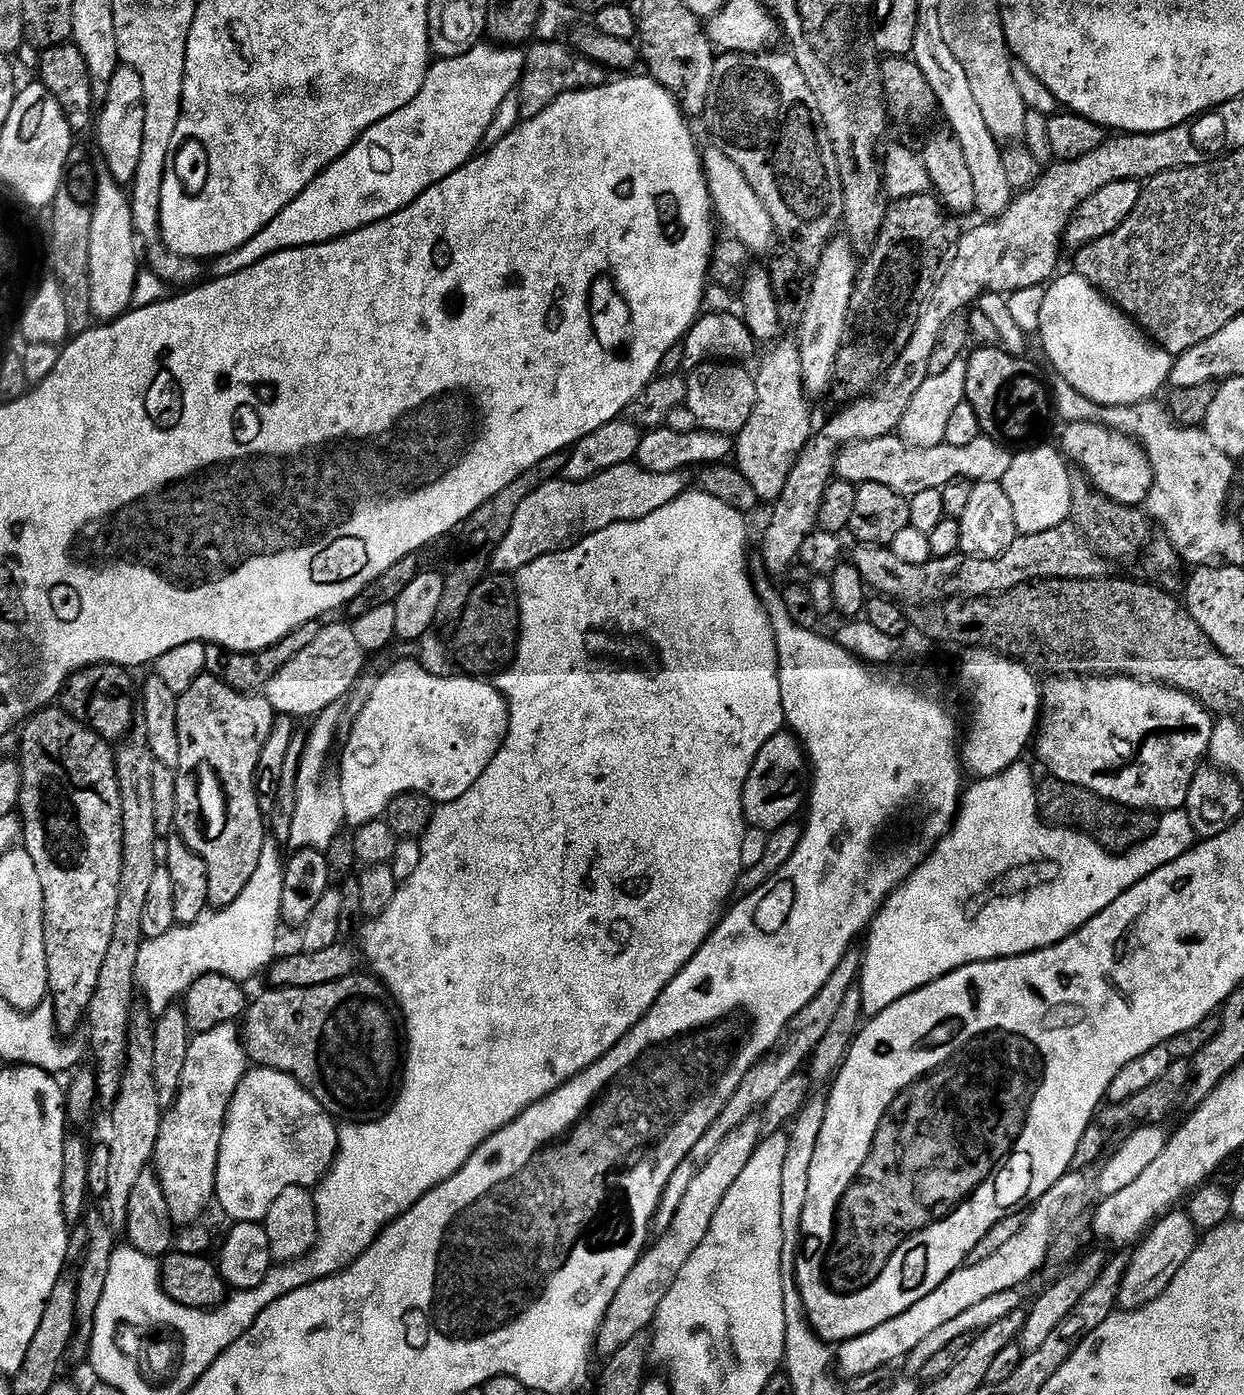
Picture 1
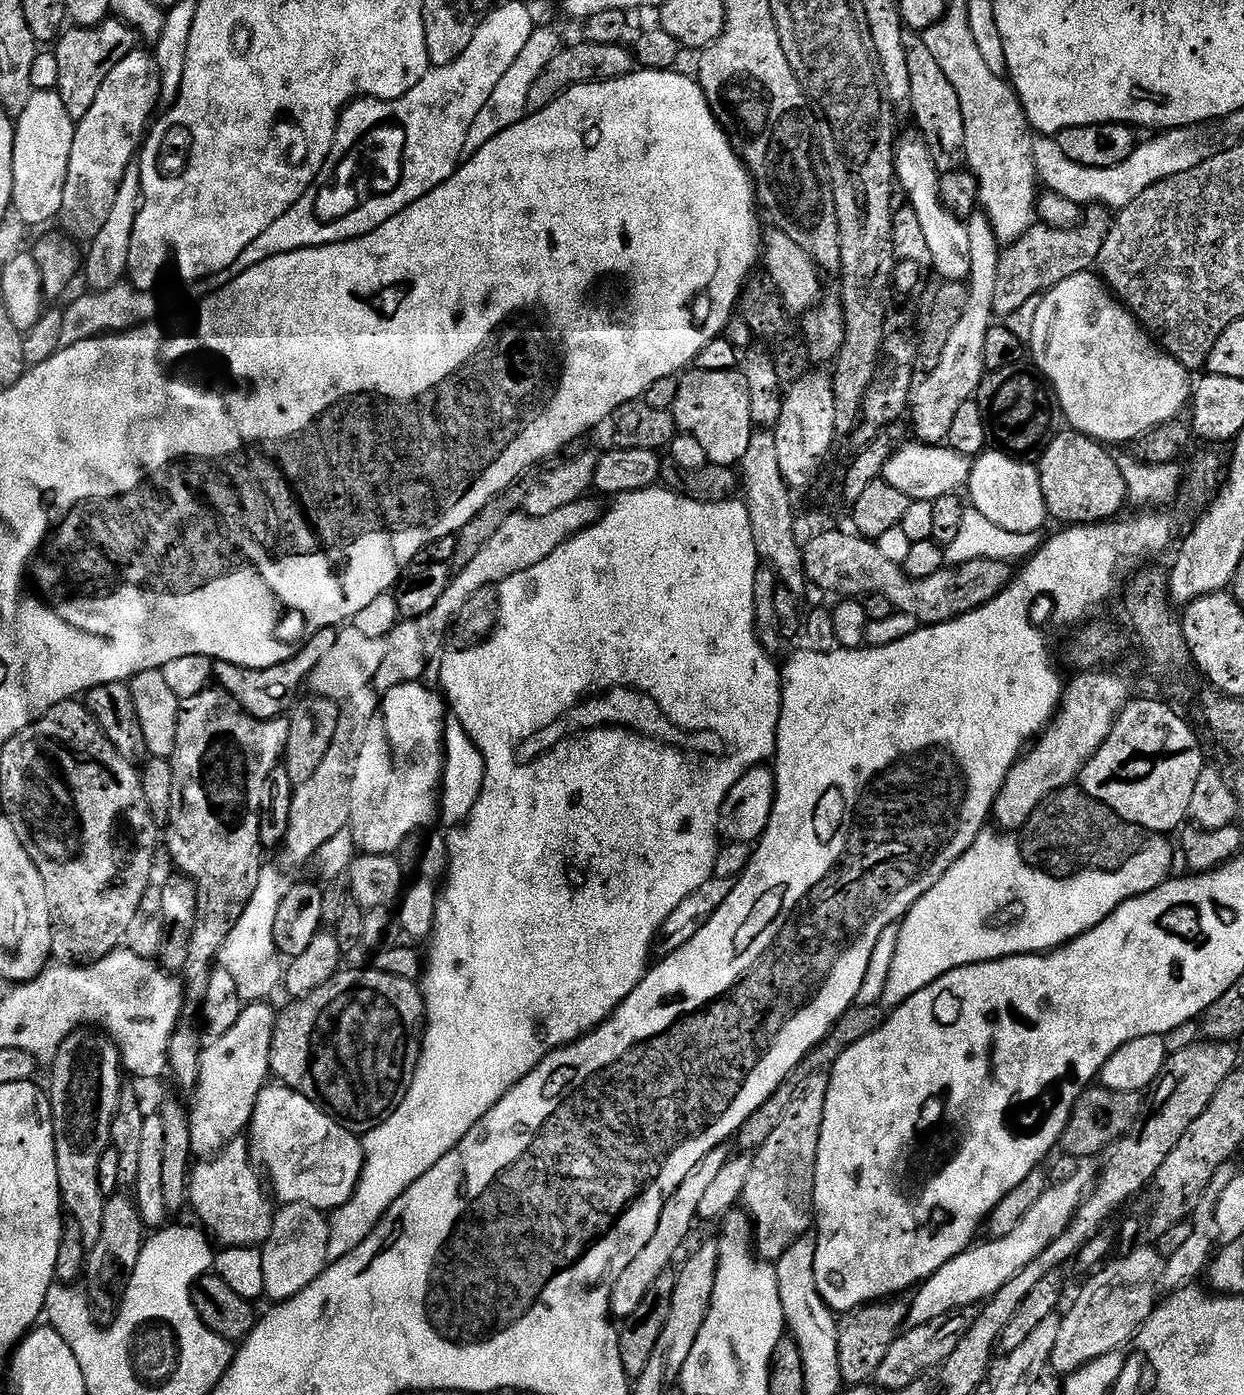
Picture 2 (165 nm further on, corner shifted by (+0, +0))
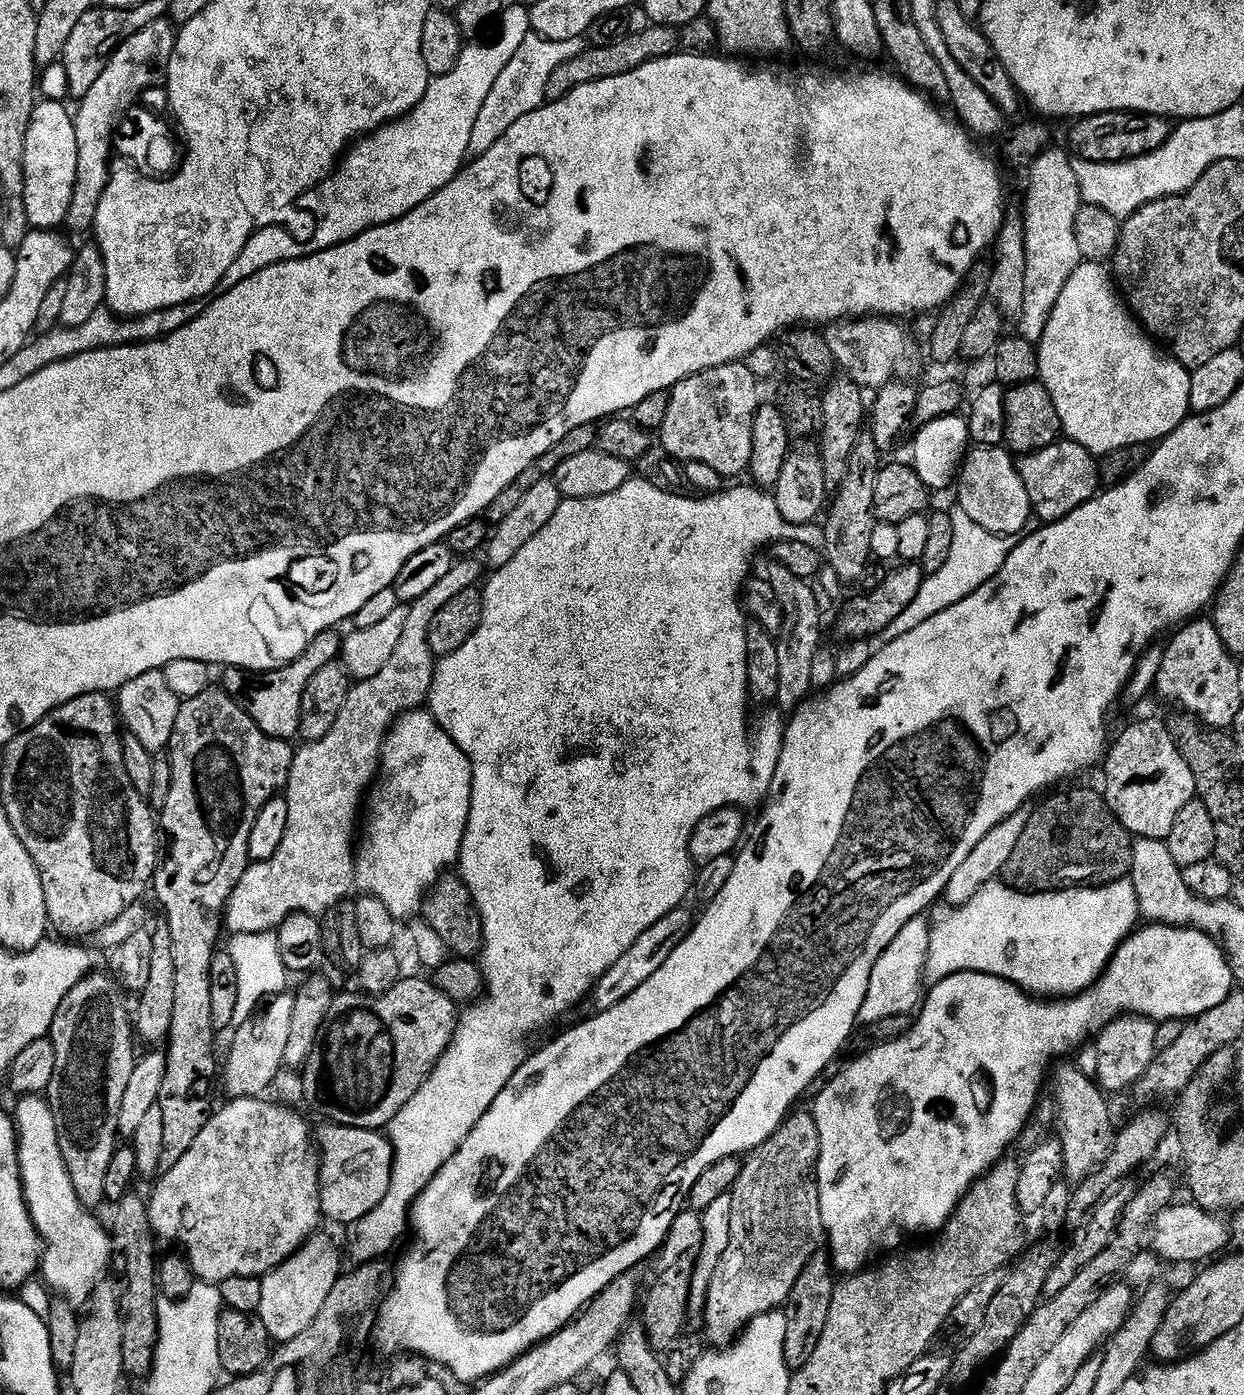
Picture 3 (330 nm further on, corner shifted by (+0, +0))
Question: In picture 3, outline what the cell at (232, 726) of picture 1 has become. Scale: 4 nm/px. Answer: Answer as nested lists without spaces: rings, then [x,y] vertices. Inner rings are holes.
[[[210,686],[202,694],[198,694],[198,698],[190,698],[183,701],[178,710],[178,722],[174,722],[174,734],[172,740],[167,746],[167,751],[170,753],[172,761],[172,785],[170,786],[170,798],[166,798],[166,806],[159,813],[158,824],[168,835],[168,840],[172,845],[168,848],[168,860],[161,859],[159,861],[156,875],[154,877],[154,892],[156,888],[156,896],[160,899],[160,904],[164,907],[166,923],[172,934],[174,942],[174,1018],[170,1018],[170,1034],[166,1041],[166,1051],[168,1061],[166,1062],[166,1078],[162,1080],[162,1094],[160,1095],[159,1106],[162,1110],[162,1162],[160,1163],[161,1173],[170,1171],[179,1160],[186,1155],[186,1150],[190,1150],[190,1146],[194,1146],[194,1141],[198,1139],[198,1134],[202,1134],[202,1126],[206,1126],[208,1117],[214,1111],[214,1103],[212,1104],[212,1087],[217,1087],[218,1084],[218,1053],[215,1048],[216,1027],[214,1026],[214,1014],[212,1013],[210,1003],[210,964],[214,962],[220,940],[220,928],[216,923],[221,923],[222,913],[228,907],[228,900],[234,894],[234,890],[242,878],[248,873],[248,847],[250,846],[250,830],[254,830],[254,822],[258,818],[258,814],[262,810],[262,806],[266,806],[266,802],[270,802],[278,794],[283,793],[288,787],[288,775],[290,774],[290,766],[292,765],[292,757],[294,755],[293,745],[287,740],[279,740],[273,736],[268,736],[254,722],[254,718],[250,718],[250,714],[246,714],[246,710],[242,710],[242,706],[238,706],[234,702],[234,698],[230,698],[223,687]]]

